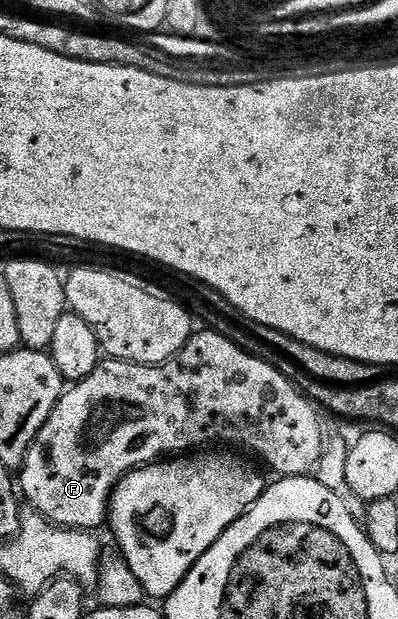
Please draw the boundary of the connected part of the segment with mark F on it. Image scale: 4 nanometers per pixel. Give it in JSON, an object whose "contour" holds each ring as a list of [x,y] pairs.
{"contour":[[[193,332],[192,338],[182,347],[182,351],[178,351],[169,361],[163,361],[160,365],[135,365],[129,361],[101,360],[89,377],[75,382],[61,395],[60,402],[54,407],[50,419],[46,419],[42,431],[38,431],[34,443],[28,448],[28,453],[24,456],[24,461],[18,470],[18,489],[23,500],[27,504],[29,501],[32,504],[29,506],[35,512],[43,515],[52,524],[60,526],[61,529],[96,531],[99,530],[100,524],[103,526],[107,522],[108,501],[112,498],[112,492],[116,490],[116,484],[127,473],[141,469],[143,465],[151,465],[161,459],[171,458],[173,455],[188,455],[193,451],[203,450],[205,447],[231,447],[245,454],[253,453],[257,457],[255,460],[261,466],[269,465],[276,472],[277,478],[309,476],[319,466],[320,456],[324,454],[326,448],[326,432],[324,433],[324,425],[320,422],[322,415],[317,406],[313,405],[293,384],[293,378],[288,373],[287,375],[279,373],[270,362],[264,361],[268,359],[249,351],[245,346],[237,345],[228,337],[223,337],[221,333],[203,332]]]}

